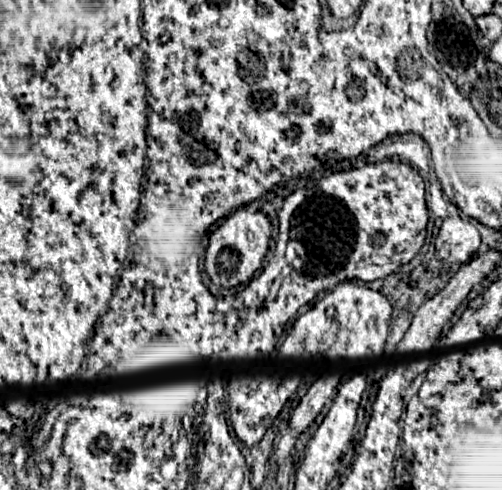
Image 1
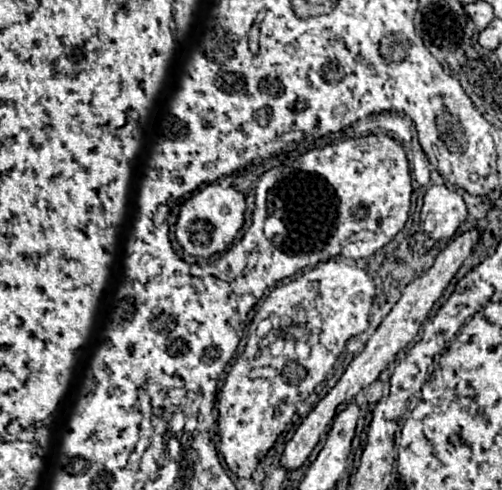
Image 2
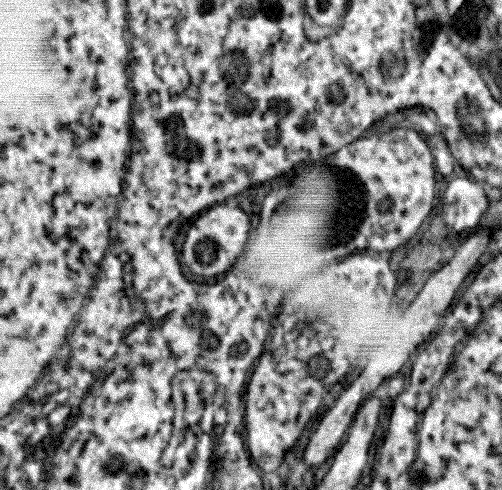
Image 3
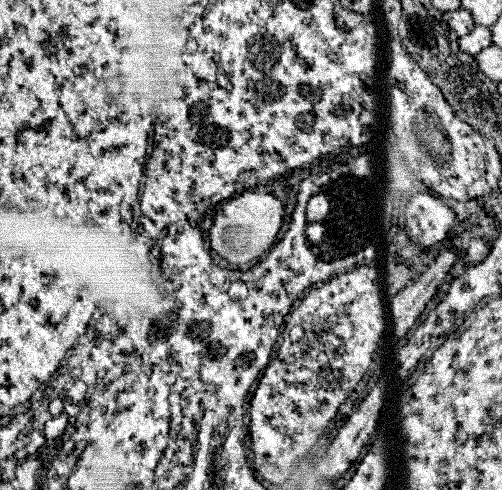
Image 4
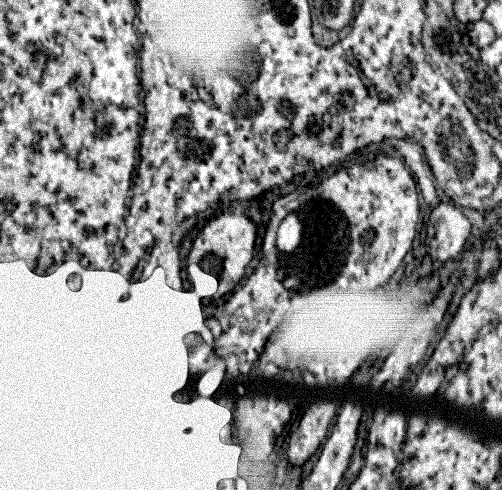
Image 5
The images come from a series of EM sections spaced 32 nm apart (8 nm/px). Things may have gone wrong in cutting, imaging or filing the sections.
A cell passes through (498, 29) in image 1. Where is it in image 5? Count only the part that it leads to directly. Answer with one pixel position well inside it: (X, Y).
(481, 35)

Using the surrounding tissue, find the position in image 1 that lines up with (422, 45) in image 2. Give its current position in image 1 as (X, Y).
(434, 62)

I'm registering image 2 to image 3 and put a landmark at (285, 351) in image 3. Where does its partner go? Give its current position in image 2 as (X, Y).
(258, 358)

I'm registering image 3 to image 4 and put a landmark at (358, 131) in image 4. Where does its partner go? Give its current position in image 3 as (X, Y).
(317, 146)

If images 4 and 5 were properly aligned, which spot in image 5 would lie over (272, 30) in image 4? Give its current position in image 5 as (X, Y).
(254, 44)

